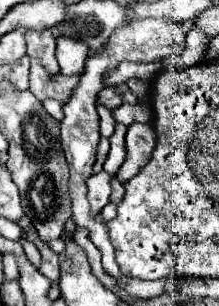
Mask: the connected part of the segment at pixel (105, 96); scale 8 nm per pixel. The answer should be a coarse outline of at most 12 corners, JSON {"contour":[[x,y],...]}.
{"contour":[[104,87],[98,101],[110,109],[122,105],[116,87]]}

